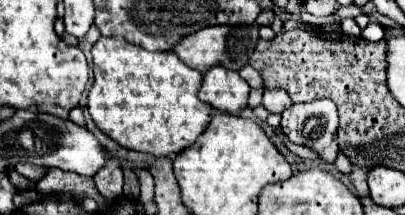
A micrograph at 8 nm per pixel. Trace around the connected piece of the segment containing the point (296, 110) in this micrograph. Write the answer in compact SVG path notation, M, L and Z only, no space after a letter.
M327 97L309 103L295 103L283 111L281 119L281 129L291 143L315 149L321 159L329 163L333 163L339 153L335 135L337 127L337 105Z

